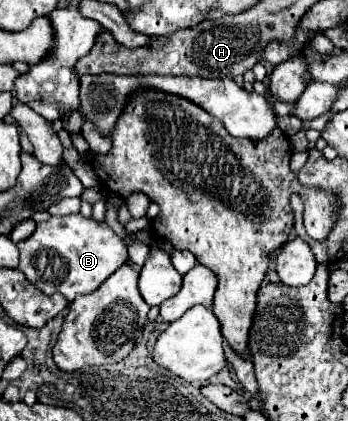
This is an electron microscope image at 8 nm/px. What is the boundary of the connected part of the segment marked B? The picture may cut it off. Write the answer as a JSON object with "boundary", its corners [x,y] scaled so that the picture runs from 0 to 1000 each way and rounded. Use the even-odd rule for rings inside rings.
{"boundary":[[[201,508],[201,513],[149,513],[132,527],[115,527],[103,537],[103,551],[80,565],[52,575],[57,594],[57,632],[52,641],[109,679],[126,698],[172,694],[184,708],[213,713],[224,698],[259,698],[270,694],[316,651],[328,651],[351,627],[368,622],[362,580],[345,561],[328,556],[328,546],[310,532],[276,527],[270,518],[241,518],[236,508]]]}

